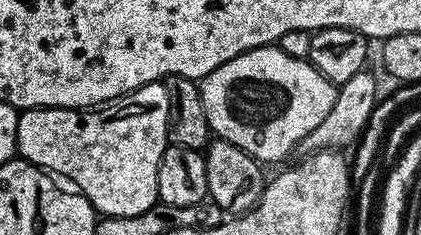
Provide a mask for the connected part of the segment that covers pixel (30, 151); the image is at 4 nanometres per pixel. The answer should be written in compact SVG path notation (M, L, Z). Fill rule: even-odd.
M159 81L149 83L140 89L131 91L129 95L124 95L120 99L115 99L105 105L99 106L97 109L71 109L69 107L35 107L26 109L18 116L18 151L21 158L29 159L33 167L43 169L51 169L54 167L53 174L70 175L70 179L74 183L78 183L77 190L82 192L95 209L99 216L115 215L116 217L136 217L136 213L144 213L148 209L152 209L158 202L158 170L160 169L160 161L162 154L165 153L168 140L166 138L166 128L170 125L170 102L168 101L168 89L165 82Z

